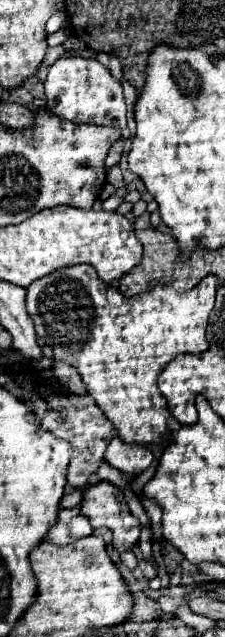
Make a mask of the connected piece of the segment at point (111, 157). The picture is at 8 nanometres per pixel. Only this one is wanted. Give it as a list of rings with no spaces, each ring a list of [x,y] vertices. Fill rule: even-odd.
[[[118,139],[115,141],[107,155],[107,170],[111,168],[111,166],[115,166],[115,164],[119,164],[121,159],[122,153],[124,151],[124,147],[130,147],[131,140],[130,139]]]

